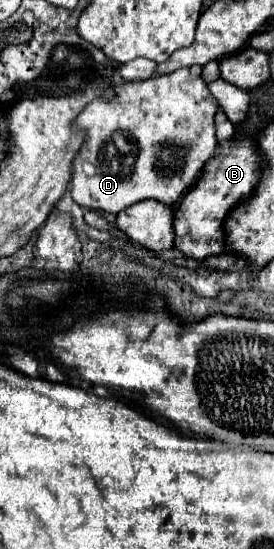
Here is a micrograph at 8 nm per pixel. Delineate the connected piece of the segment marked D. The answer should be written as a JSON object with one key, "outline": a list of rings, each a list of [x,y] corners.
{"outline":[[[179,68],[167,76],[122,82],[115,86],[117,94],[111,102],[97,98],[83,110],[83,114],[79,114],[75,122],[75,130],[85,130],[87,138],[79,156],[75,158],[69,184],[71,196],[83,208],[111,214],[117,214],[131,204],[149,198],[171,206],[189,190],[189,186],[193,186],[193,182],[197,182],[203,164],[215,152],[215,110],[219,110],[219,104],[209,88],[205,88],[205,80],[197,76],[193,78],[189,68]]]}

